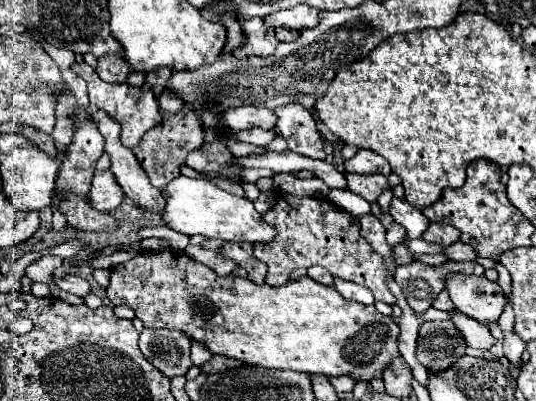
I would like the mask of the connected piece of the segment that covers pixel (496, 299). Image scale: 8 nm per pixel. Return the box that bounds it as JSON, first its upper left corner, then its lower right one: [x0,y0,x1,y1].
[446,275,506,323]

